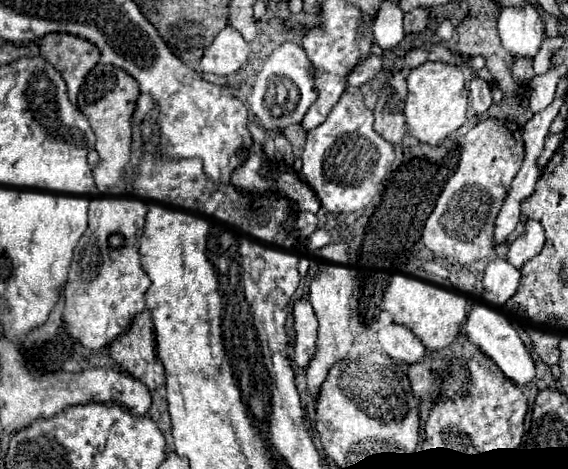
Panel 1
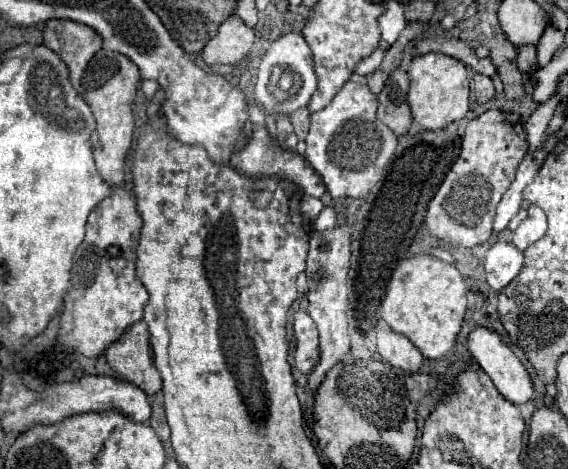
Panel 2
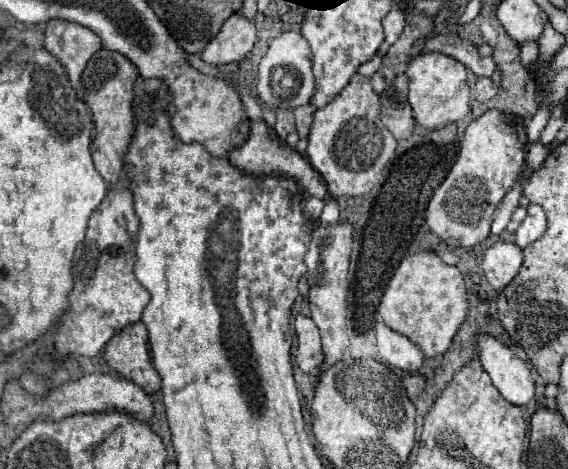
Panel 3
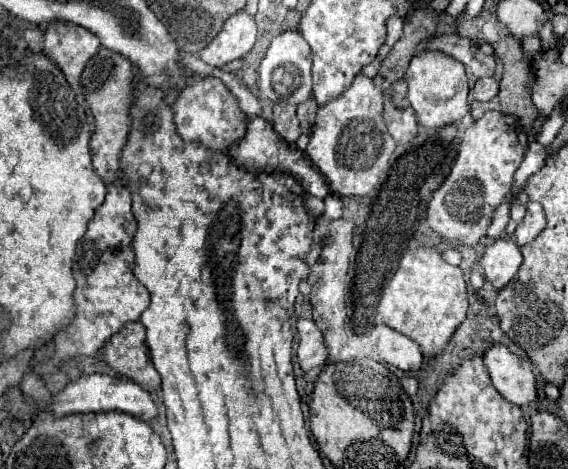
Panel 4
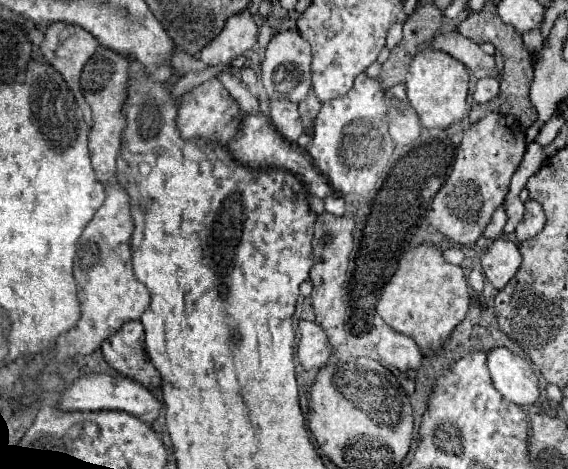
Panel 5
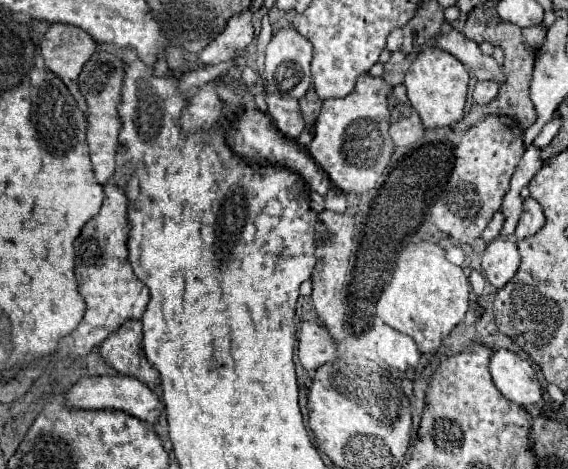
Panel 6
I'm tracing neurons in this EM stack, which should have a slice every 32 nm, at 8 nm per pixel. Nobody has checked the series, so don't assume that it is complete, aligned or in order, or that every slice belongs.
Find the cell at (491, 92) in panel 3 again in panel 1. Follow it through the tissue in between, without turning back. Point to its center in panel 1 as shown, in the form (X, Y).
(480, 91)

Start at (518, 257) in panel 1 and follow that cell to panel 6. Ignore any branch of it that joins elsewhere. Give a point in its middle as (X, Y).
(533, 218)

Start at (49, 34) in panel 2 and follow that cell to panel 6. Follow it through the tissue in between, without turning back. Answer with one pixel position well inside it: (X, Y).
(67, 49)

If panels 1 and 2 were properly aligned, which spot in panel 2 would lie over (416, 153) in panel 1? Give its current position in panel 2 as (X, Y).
(419, 139)

